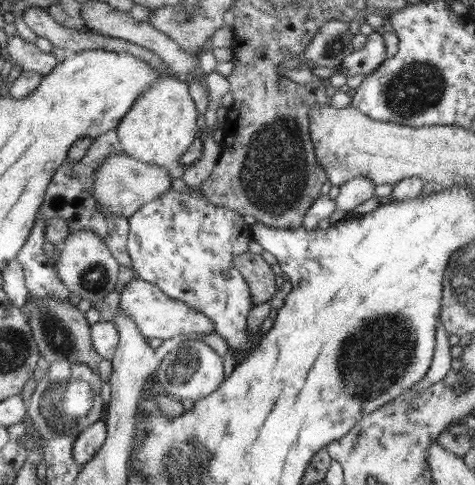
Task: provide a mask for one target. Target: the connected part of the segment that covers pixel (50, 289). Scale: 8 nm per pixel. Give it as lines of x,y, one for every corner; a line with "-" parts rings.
37,217
16,259
23,268
30,295
41,301
56,297
58,300
69,302
69,288
59,279
53,261
43,251
43,244
47,241
45,223
42,217

